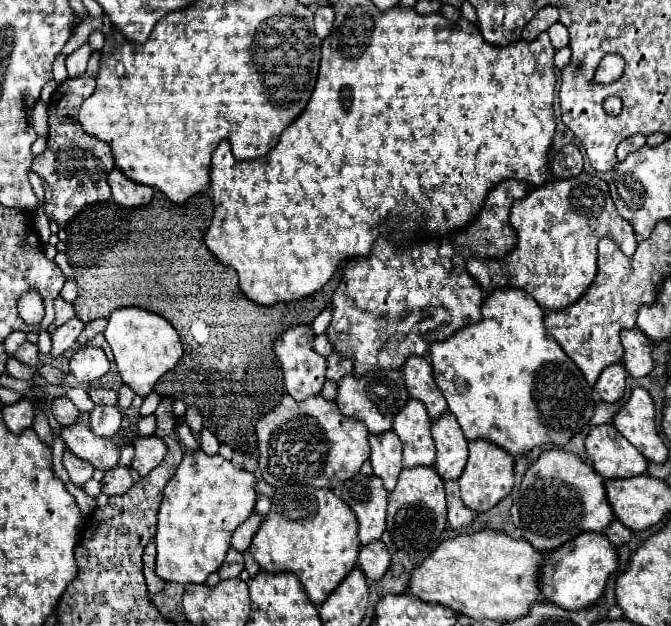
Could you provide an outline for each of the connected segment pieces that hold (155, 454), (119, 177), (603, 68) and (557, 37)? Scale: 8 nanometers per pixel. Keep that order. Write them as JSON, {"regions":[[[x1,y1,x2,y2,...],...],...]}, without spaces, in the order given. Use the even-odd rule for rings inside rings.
{"regions":[[[148,436,148,438,134,438,134,458,132,468,142,476,146,476,150,470,154,470,166,456,166,446,160,438]],[[118,168,108,174,112,200,122,208,140,208,152,200,152,188,128,180]],[[610,54,610,56,606,56,600,62,600,66,598,66,592,82,594,84,610,84,610,82,616,82,622,76,622,68,624,68,624,60,618,54]],[[556,22,554,26,550,26,548,36,550,36,550,42,552,42,552,46,554,46,556,50,568,46,568,30,566,30,560,22]]]}

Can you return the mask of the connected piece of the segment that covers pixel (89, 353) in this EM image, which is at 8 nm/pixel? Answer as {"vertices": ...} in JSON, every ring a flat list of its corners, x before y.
{"vertices":[[84,346,78,348,70,358,70,372,76,376,78,382,94,382,104,376,110,368,110,362,102,348,98,346]]}

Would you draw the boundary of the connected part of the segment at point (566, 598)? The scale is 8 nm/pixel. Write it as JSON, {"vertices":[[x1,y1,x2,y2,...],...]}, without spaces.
{"vertices":[[584,532,578,538,570,540,554,552,546,552,542,572,540,572,540,590,548,602,566,608,566,610,584,610,592,606,606,588,608,576,618,568,618,550,616,546,598,532]]}

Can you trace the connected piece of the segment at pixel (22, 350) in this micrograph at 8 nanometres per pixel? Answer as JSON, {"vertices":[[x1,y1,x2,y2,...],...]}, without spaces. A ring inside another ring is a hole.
{"vertices":[[24,342,24,344,14,352,14,358,20,358,20,362,24,362,26,366,36,368,36,364,38,364,38,346,36,346,36,344,30,344,30,342]]}

